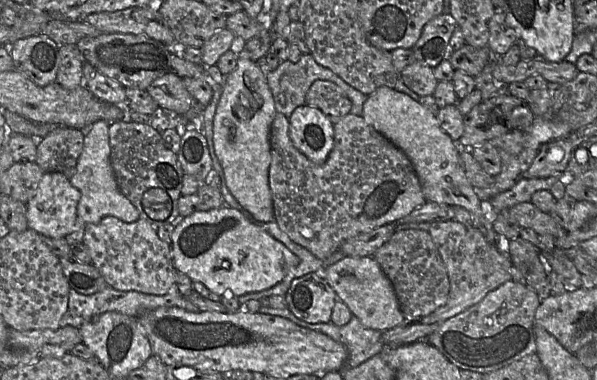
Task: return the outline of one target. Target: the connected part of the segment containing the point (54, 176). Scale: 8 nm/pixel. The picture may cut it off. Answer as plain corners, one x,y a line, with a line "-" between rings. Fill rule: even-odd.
44,172
35,195
26,203
29,228
42,236
64,238
78,227
77,205
80,191
59,172

